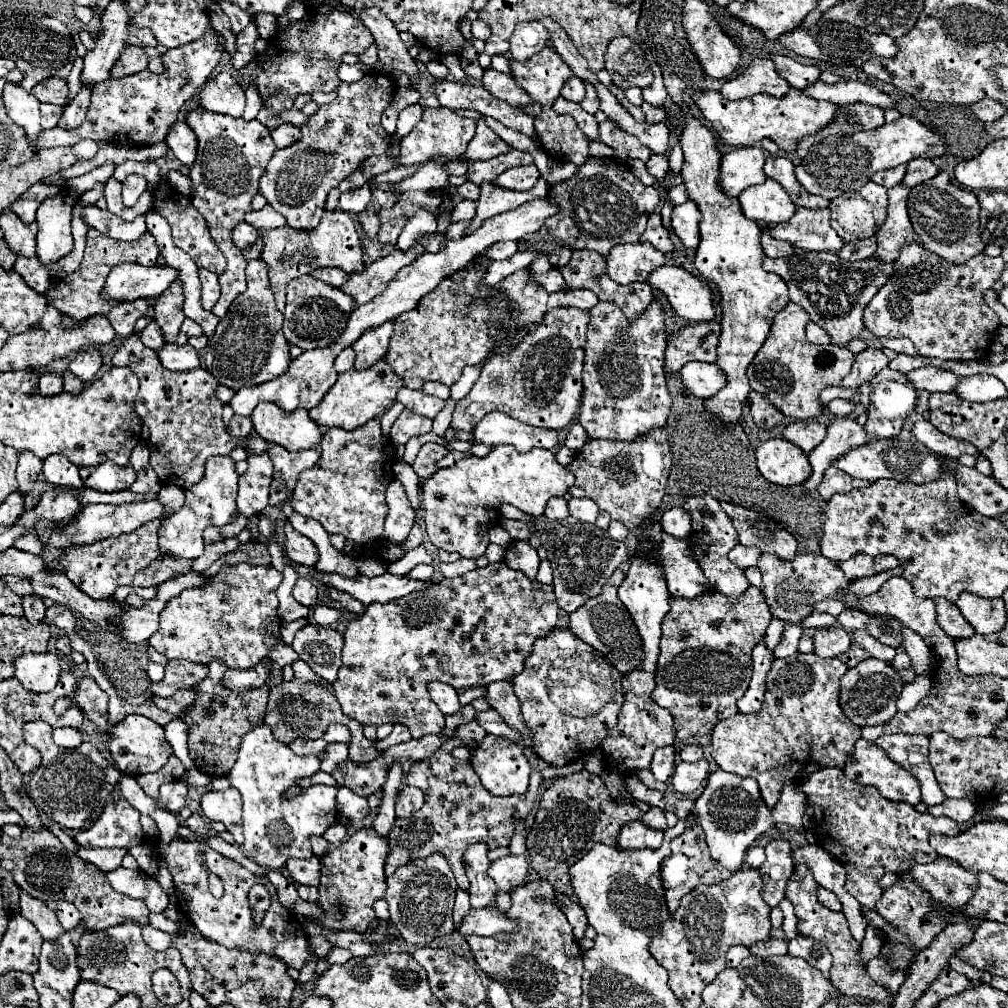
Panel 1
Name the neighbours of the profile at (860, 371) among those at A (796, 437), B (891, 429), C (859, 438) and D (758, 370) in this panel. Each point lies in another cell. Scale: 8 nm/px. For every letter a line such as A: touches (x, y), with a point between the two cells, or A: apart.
A: apart
B: touches (879, 372)
C: apart
D: touches (849, 372)

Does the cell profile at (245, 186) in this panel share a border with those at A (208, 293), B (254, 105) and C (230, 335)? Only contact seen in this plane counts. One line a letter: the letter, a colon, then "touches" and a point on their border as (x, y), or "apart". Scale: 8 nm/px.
A: touches (219, 293)
B: touches (248, 120)
C: touches (240, 293)

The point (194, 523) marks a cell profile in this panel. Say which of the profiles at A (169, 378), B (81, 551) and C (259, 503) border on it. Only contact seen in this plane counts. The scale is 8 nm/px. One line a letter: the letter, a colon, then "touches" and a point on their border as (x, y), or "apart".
A: touches (204, 468)
B: touches (158, 538)
C: touches (237, 494)

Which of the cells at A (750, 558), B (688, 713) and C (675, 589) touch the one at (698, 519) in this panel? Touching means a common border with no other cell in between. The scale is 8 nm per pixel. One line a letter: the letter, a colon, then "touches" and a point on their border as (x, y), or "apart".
A: touches (731, 560)
B: touches (728, 595)
C: touches (699, 565)

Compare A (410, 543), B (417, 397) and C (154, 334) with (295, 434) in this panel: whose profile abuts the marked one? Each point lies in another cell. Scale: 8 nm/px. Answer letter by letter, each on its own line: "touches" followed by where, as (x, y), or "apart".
A: apart
B: apart
C: apart

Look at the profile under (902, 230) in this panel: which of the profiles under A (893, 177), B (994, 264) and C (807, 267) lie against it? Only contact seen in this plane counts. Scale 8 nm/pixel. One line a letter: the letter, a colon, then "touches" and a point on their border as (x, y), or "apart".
A: touches (895, 184)
B: touches (905, 246)
C: touches (883, 260)

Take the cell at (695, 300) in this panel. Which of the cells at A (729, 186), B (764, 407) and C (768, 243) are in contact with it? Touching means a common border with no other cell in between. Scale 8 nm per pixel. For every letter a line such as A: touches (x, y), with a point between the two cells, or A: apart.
A: apart
B: apart
C: apart

